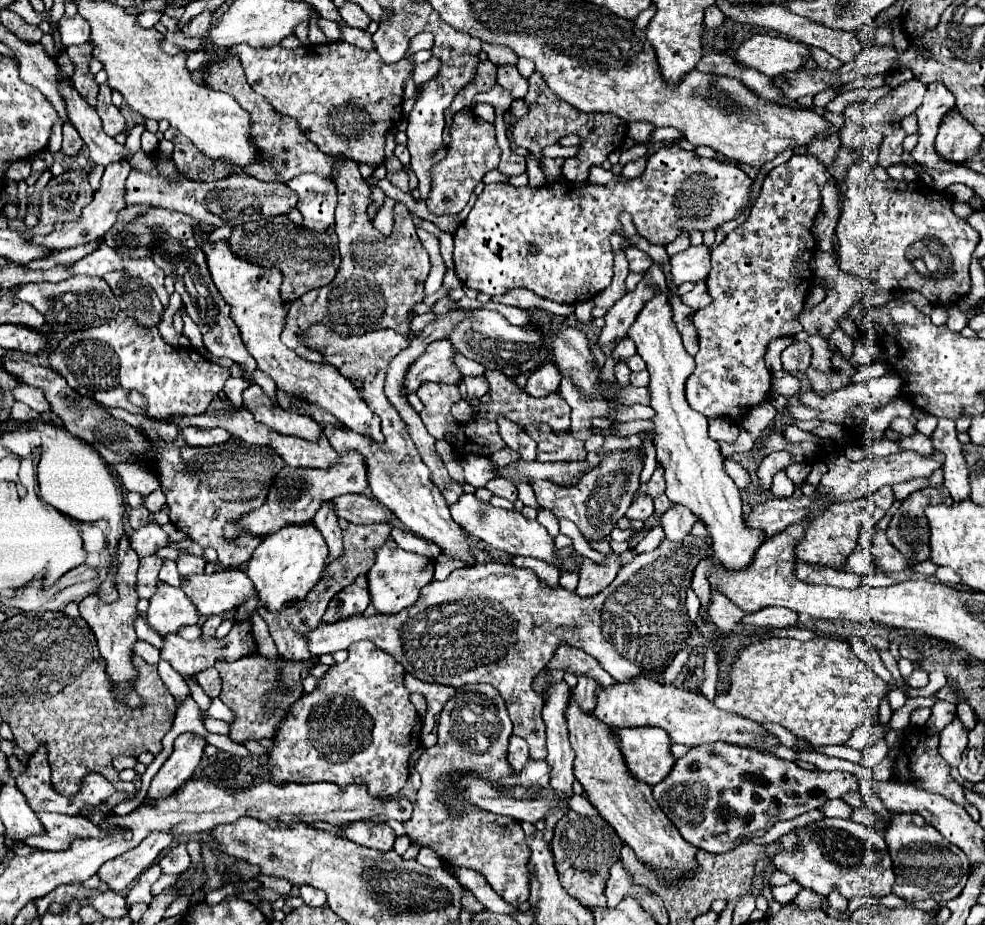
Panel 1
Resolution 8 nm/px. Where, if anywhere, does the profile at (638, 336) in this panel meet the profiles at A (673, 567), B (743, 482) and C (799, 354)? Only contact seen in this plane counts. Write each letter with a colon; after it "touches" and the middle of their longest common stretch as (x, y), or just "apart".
A: touches (710, 544)
B: touches (729, 475)
C: apart

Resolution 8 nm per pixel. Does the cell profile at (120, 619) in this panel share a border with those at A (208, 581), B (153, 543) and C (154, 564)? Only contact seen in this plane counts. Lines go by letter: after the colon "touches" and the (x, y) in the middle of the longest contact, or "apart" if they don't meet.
A: apart
B: touches (132, 547)
C: touches (135, 579)

